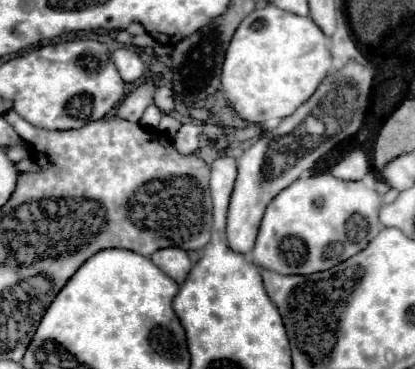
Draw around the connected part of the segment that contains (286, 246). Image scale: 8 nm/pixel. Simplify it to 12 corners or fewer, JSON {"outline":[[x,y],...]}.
{"outline":[[301,177],[267,205],[249,261],[327,271],[383,229],[361,181]]}

